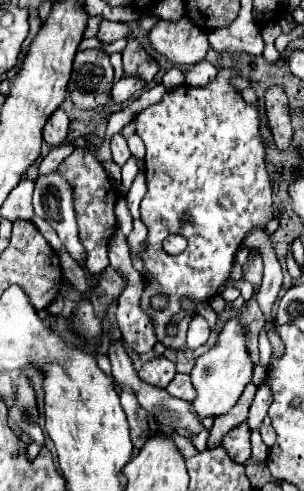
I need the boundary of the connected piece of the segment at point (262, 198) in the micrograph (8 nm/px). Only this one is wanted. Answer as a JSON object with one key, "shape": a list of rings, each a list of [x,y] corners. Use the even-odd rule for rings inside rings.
{"shape":[[[220,68],[216,78],[206,86],[176,86],[174,90],[168,90],[158,104],[134,114],[136,134],[146,146],[144,174],[148,182],[148,192],[140,206],[142,222],[148,226],[148,246],[142,260],[152,274],[152,278],[146,278],[142,310],[152,316],[158,340],[166,348],[174,350],[186,344],[186,328],[188,320],[192,320],[192,314],[188,314],[176,322],[176,334],[168,334],[168,326],[174,324],[174,316],[180,312],[180,298],[188,296],[192,300],[210,300],[216,296],[218,286],[230,276],[234,256],[244,236],[272,218],[272,186],[266,172],[266,150],[260,134],[258,106],[244,102],[242,92],[230,84],[234,76],[238,76],[236,68]],[[184,212],[192,214],[192,224],[182,222]],[[168,234],[182,234],[188,240],[188,248],[178,256],[166,254],[162,250],[162,240]],[[156,294],[164,294],[168,298],[166,308],[152,308],[150,298]]]}

